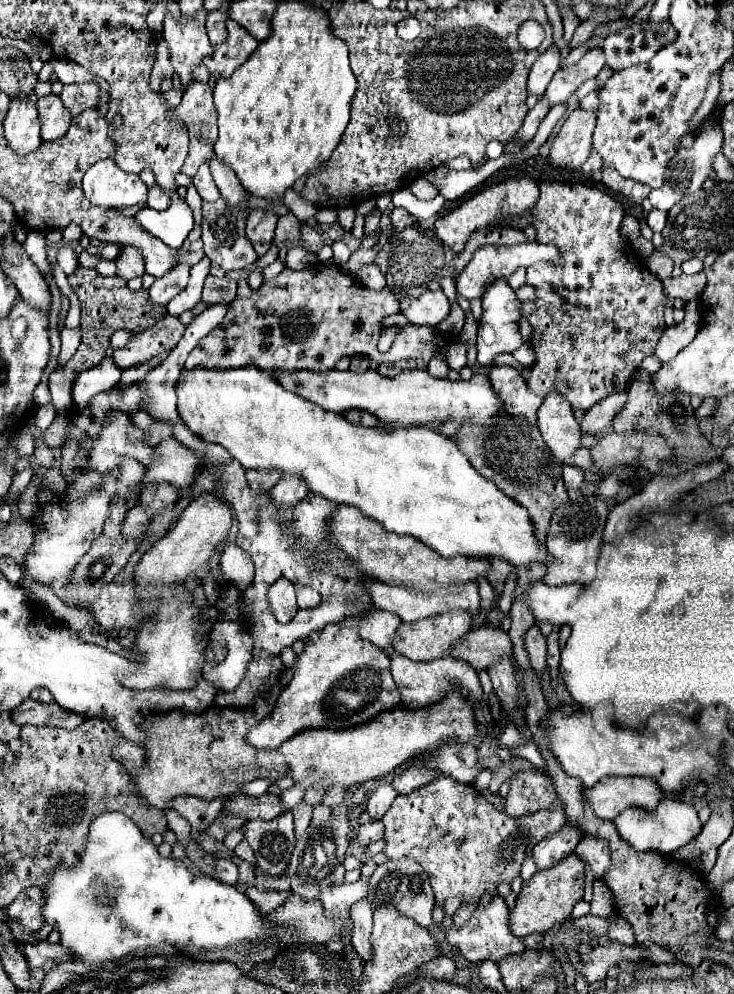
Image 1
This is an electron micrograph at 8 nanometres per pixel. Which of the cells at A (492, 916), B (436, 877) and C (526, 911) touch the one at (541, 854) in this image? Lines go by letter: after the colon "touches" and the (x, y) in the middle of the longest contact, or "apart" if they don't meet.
A: apart
B: touches (547, 836)
C: touches (556, 863)

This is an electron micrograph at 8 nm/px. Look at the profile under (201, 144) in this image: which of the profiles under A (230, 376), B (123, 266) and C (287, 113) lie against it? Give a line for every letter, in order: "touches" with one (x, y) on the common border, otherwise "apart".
A: apart
B: apart
C: touches (217, 122)

